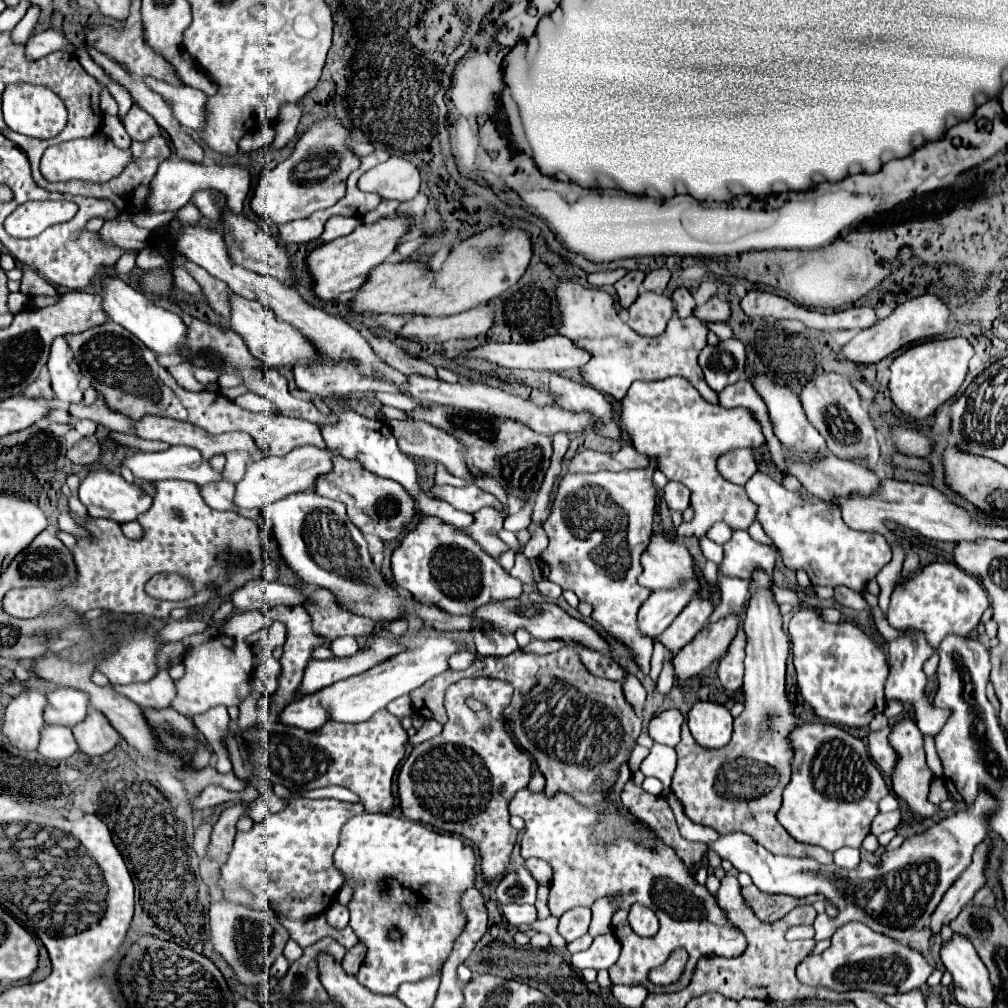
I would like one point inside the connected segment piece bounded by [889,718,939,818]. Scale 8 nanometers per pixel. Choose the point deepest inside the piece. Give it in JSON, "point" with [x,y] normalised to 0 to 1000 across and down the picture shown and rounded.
{"point":[904,773]}

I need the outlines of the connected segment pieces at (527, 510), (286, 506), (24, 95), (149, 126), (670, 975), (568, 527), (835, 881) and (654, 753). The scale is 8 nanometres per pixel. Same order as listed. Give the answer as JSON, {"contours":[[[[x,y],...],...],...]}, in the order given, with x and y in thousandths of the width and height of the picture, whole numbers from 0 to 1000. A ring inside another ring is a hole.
{"contours":[[[[523,498],[515,508],[511,508],[511,510],[505,510],[503,514],[501,514],[501,520],[499,520],[499,524],[501,526],[505,526],[505,528],[513,528],[513,526],[519,526],[519,524],[523,524],[525,520],[527,520],[527,511],[528,511],[529,501],[527,498]]],[[[305,486],[275,496],[273,500],[261,506],[261,512],[271,522],[271,530],[277,538],[279,552],[289,562],[289,565],[303,579],[328,585],[348,605],[368,611],[378,619],[384,619],[386,615],[404,609],[404,599],[408,599],[410,607],[414,607],[416,613],[428,617],[436,625],[463,625],[463,619],[467,619],[463,611],[443,611],[441,607],[436,607],[436,603],[420,603],[420,599],[412,599],[408,591],[398,593],[392,583],[384,581],[384,577],[368,558],[362,532],[346,516],[340,500],[316,492],[313,486]]],[[[12,83],[2,95],[3,117],[7,125],[15,131],[25,131],[25,135],[53,137],[66,123],[66,107],[63,99],[47,85],[37,83]]],[[[136,103],[130,105],[128,113],[122,117],[122,125],[126,129],[126,133],[132,139],[148,139],[150,135],[156,133],[156,121],[152,115],[148,115],[142,107],[138,107]]],[[[673,940],[662,950],[660,956],[656,956],[644,964],[646,974],[657,979],[670,975],[675,970],[682,953],[682,944],[678,940]]],[[[644,454],[644,462],[638,466],[622,468],[592,468],[592,470],[563,470],[555,476],[547,510],[539,518],[539,526],[545,534],[545,542],[539,546],[537,556],[545,562],[545,575],[555,579],[559,585],[568,585],[576,597],[588,601],[586,613],[594,617],[606,631],[624,641],[630,649],[630,657],[640,669],[644,669],[644,655],[648,637],[634,625],[632,607],[646,589],[644,583],[634,581],[632,571],[636,569],[634,554],[646,532],[646,518],[650,508],[652,486],[648,480],[648,468],[654,464],[652,454]]],[[[971,782],[965,798],[951,802],[947,808],[932,813],[914,827],[900,831],[894,841],[880,843],[874,849],[872,857],[854,855],[846,863],[838,863],[828,857],[818,859],[813,857],[809,851],[765,847],[737,825],[719,827],[703,839],[715,851],[721,851],[733,865],[741,865],[755,885],[783,889],[816,887],[830,901],[830,909],[822,911],[816,907],[809,911],[809,935],[824,931],[830,921],[844,913],[856,915],[864,923],[886,933],[902,935],[902,931],[922,915],[941,879],[963,857],[967,839],[981,829],[981,813],[989,806],[989,802],[991,794],[979,782]]],[[[648,738],[648,742],[644,744],[642,752],[636,756],[636,766],[640,770],[654,772],[658,776],[659,782],[664,785],[668,766],[670,766],[670,756],[672,756],[672,750],[670,750],[668,742]]]]}

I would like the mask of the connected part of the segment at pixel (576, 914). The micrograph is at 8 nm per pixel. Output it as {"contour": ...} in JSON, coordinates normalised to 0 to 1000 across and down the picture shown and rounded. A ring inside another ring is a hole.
{"contour":[[[568,901],[555,911],[554,925],[563,935],[568,935],[568,933],[576,931],[578,927],[582,927],[584,913],[586,913],[586,903],[584,901]]]}

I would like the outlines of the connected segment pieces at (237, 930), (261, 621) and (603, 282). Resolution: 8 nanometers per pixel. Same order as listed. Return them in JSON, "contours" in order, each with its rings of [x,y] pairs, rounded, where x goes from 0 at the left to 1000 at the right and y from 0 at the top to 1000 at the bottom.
{"contours":[[[[217,895],[207,903],[209,927],[213,942],[227,954],[233,962],[233,968],[241,976],[261,976],[267,970],[271,952],[281,944],[283,935],[287,933],[285,923],[277,913],[261,903],[249,903],[245,899],[233,899],[229,895]]],[[[241,607],[241,609],[231,609],[223,619],[221,627],[229,633],[245,633],[251,627],[257,627],[265,623],[269,617],[261,611],[261,607]]],[[[612,266],[612,268],[600,268],[600,270],[590,270],[590,272],[584,272],[582,278],[586,284],[602,284],[602,282],[610,282],[614,276],[618,276],[622,272],[622,268],[618,266]]]]}

